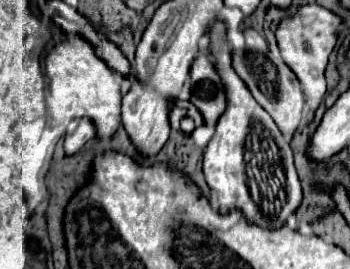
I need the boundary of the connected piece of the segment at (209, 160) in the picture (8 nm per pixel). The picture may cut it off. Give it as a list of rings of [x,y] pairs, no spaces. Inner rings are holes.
[[[216,18],[208,30],[208,52],[214,58],[214,68],[222,80],[226,94],[226,110],[218,118],[214,136],[204,150],[204,176],[212,190],[216,190],[218,210],[224,214],[232,208],[244,210],[246,218],[260,222],[260,226],[282,226],[300,202],[302,188],[294,170],[292,150],[280,134],[268,112],[254,100],[244,80],[232,68],[232,50],[226,38],[226,26]]]

